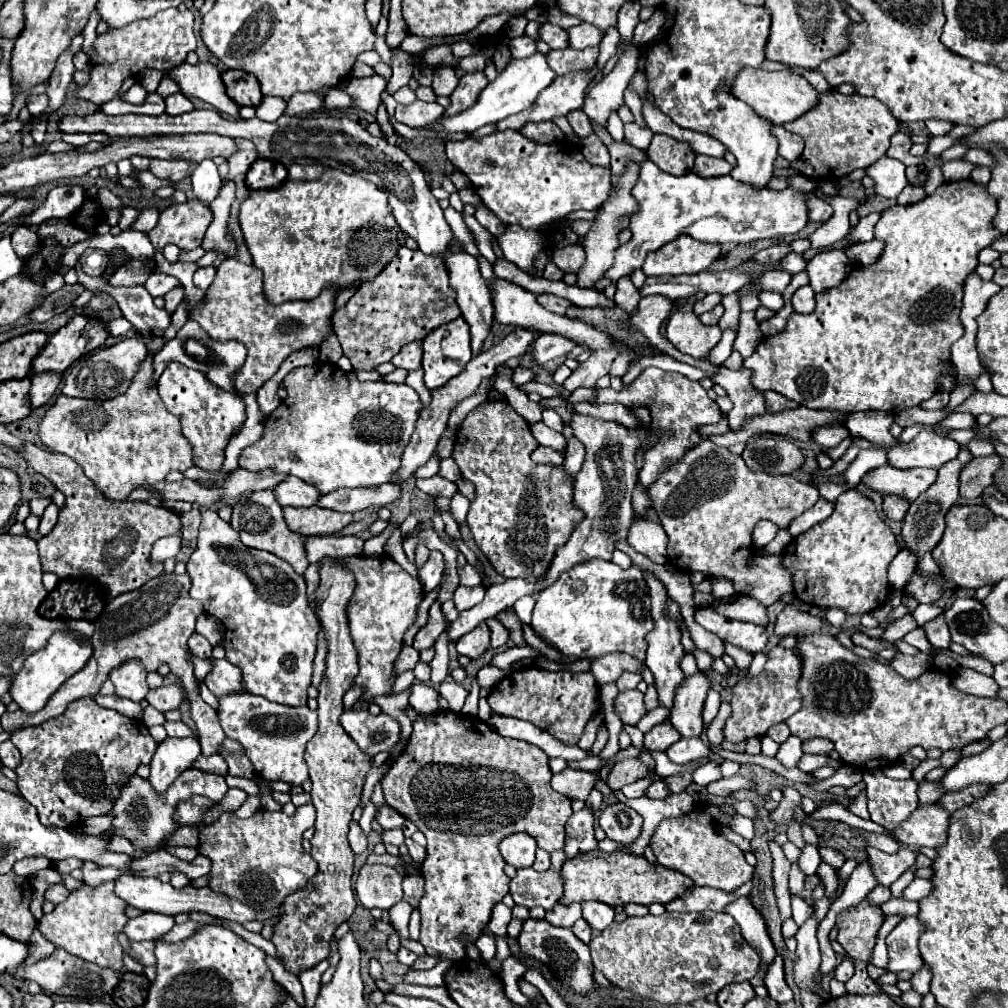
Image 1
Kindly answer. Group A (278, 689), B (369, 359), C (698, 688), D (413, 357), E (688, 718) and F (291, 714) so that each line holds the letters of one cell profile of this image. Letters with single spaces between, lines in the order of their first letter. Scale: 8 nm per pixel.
A
B
C E
D
F

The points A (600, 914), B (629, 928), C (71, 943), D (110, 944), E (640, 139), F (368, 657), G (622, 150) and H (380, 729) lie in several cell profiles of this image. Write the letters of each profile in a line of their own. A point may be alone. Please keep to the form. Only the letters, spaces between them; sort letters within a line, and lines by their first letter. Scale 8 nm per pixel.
A
B
C D
E
F
G
H

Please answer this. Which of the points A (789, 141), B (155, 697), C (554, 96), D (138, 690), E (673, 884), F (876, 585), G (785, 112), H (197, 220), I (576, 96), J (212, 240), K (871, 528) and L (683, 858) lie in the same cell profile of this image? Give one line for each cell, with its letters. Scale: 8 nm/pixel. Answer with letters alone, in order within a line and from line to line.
A
B
C I
D
E
F K
G
H
J
L

